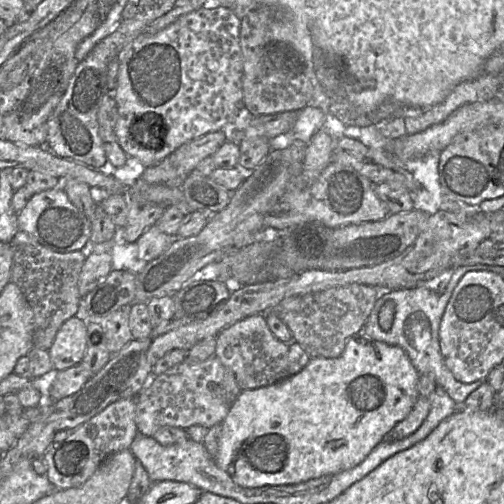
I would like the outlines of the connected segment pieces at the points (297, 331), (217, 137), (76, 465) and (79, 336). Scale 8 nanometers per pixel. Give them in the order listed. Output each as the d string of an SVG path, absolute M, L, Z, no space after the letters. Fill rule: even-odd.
M352 283L326 290L302 292L284 298L267 312L274 313L289 328L292 338L313 357L337 358L346 341L364 325L376 300L376 288Z
M225 131L209 132L181 145L169 155L169 161L178 173L185 177L195 169L200 161L207 156L212 156L225 141Z
M136 398L111 403L87 422L56 434L54 441L42 455L47 465L47 478L56 489L81 486L108 456L130 449L137 431Z
M77 315L67 319L59 328L49 348L53 367L61 371L79 364L86 352L88 321Z

